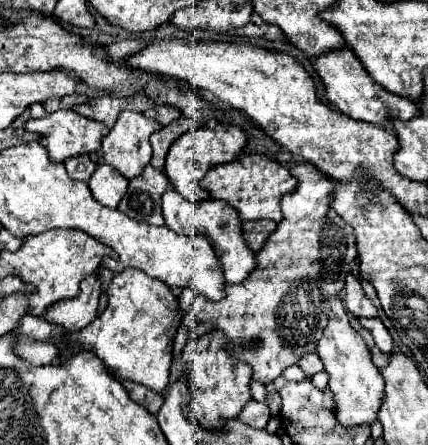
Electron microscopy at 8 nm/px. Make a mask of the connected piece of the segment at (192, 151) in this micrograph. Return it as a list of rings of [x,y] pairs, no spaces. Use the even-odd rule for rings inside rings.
[[[217,124],[215,128],[203,126],[203,128],[189,130],[189,132],[181,134],[181,136],[173,142],[173,146],[169,148],[167,162],[165,162],[165,174],[167,174],[169,182],[173,184],[173,188],[175,188],[183,198],[187,198],[187,200],[191,200],[191,202],[207,200],[209,194],[207,194],[207,190],[203,190],[203,186],[201,186],[203,176],[205,176],[207,170],[211,170],[213,166],[235,160],[235,158],[241,154],[245,142],[247,142],[245,132],[243,132],[239,126],[233,126],[233,124]]]

